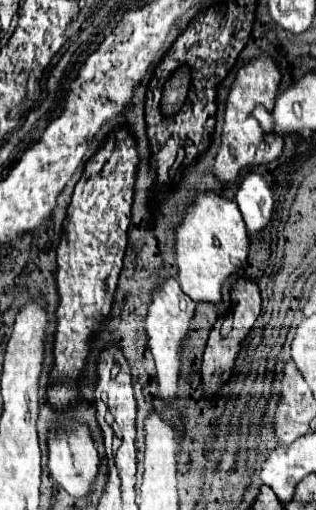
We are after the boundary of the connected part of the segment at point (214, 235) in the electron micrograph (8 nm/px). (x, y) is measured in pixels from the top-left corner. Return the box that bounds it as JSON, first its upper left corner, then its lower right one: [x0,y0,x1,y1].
[174,191,248,303]

